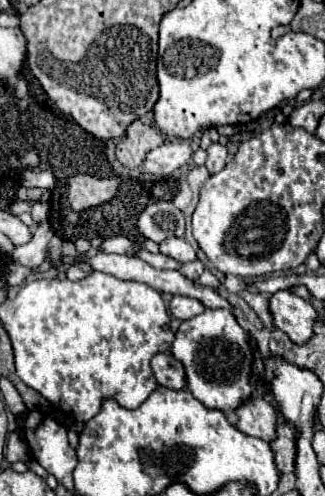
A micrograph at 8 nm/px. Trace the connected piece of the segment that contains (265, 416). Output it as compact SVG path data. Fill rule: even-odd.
M251 398L243 406L239 406L239 410L235 410L235 412L239 416L237 428L243 434L261 438L265 442L273 442L277 438L277 432L275 432L275 428L277 428L277 412L267 400Z

